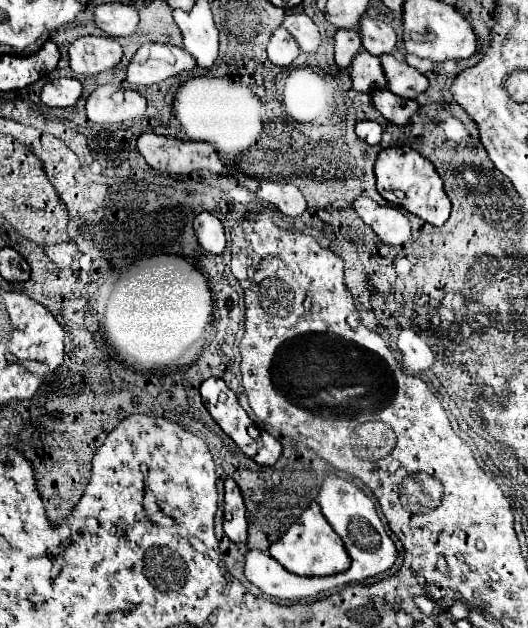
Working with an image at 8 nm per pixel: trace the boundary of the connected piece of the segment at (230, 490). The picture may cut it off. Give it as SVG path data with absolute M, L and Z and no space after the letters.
M225 479L225 535L237 543L247 543L247 519L245 519L245 503L243 495L233 479Z

